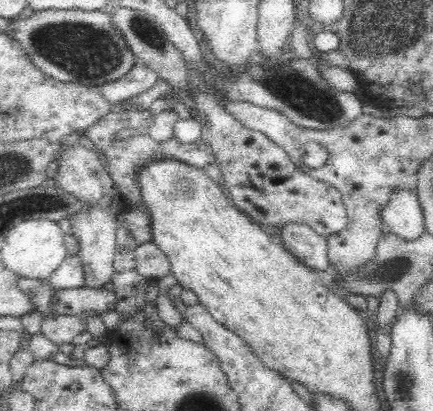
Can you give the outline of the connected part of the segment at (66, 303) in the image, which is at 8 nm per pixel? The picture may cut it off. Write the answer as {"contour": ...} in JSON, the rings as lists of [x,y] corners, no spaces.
{"contour":[[[83,287],[73,289],[57,289],[49,306],[58,315],[81,315],[86,310],[94,310],[97,314],[115,310],[117,298],[114,291],[107,289]]]}

